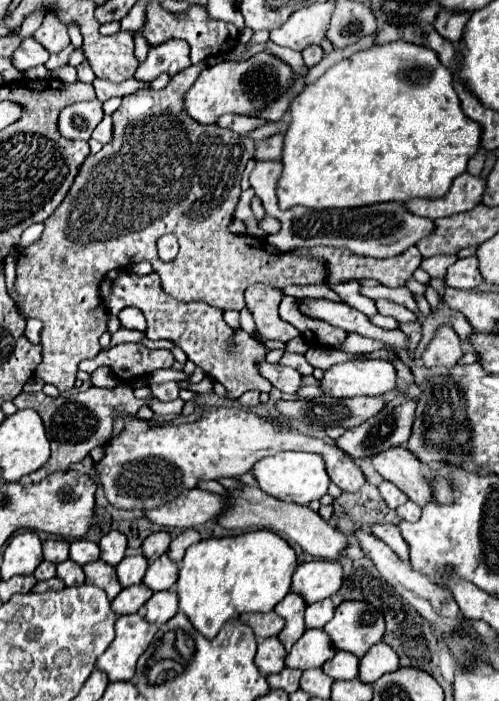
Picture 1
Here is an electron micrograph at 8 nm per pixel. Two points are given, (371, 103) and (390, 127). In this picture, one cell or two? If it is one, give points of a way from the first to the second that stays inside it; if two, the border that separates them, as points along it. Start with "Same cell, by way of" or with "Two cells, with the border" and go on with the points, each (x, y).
Same cell, by way of (380, 115)

